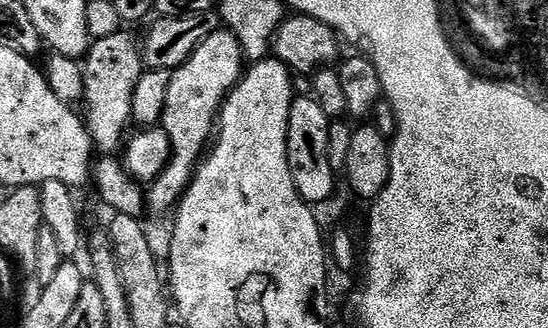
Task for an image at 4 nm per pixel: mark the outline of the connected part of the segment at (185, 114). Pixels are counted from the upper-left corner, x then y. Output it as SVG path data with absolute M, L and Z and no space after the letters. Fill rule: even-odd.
M222 27L203 40L181 67L172 70L160 121L161 127L169 135L171 161L158 179L148 186L145 203L149 211L151 209L161 215L167 211L169 213L178 204L212 138L219 110L244 72L243 49L236 37Z

